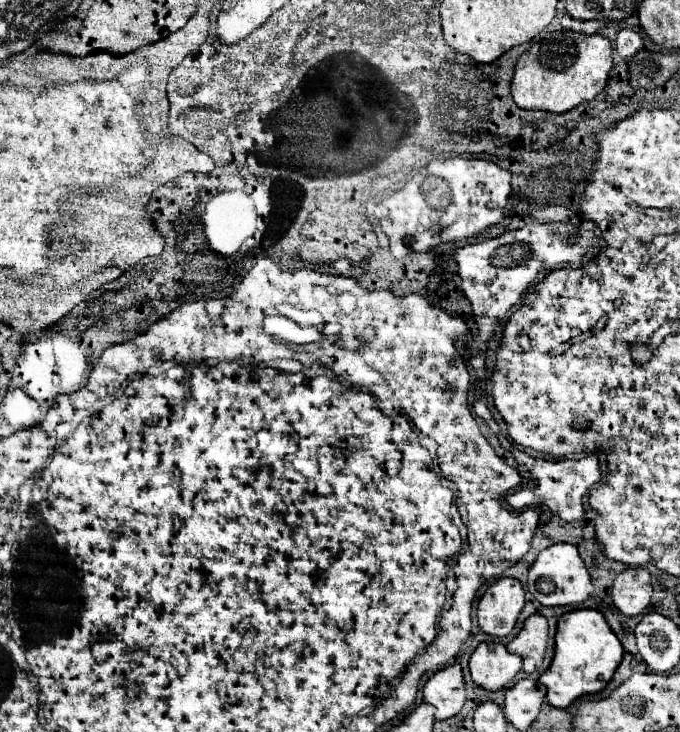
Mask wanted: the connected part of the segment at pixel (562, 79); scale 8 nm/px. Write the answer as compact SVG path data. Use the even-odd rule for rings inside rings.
M556 31L532 45L516 65L512 79L512 97L518 107L566 113L584 101L592 101L604 91L612 69L612 45L602 35L584 35L576 31Z

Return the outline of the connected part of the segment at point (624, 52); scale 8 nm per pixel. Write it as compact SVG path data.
M622 29L616 37L616 51L620 57L632 57L634 53L638 53L642 49L644 41L642 41L642 35L632 31L632 29Z

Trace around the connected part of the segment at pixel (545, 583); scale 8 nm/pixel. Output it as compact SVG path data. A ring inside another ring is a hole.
M556 543L540 551L528 571L528 591L544 607L576 605L576 603L586 601L592 593L592 581L590 581L584 561L578 555L578 549L570 543Z

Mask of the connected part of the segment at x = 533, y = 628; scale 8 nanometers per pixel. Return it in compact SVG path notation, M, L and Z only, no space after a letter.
M532 615L524 621L520 633L506 645L510 653L522 657L522 669L526 673L534 673L544 659L546 653L546 639L548 639L548 623L542 615Z

